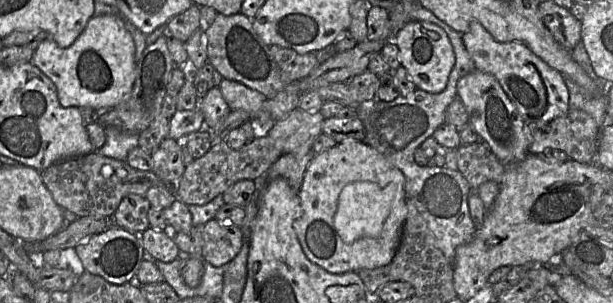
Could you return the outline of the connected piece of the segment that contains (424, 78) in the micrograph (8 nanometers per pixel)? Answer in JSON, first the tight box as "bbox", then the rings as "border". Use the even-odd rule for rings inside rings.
{"bbox":[394,21,455,94],"border":[[[411,21],[394,37],[394,44],[398,47],[401,67],[418,89],[437,94],[446,88],[455,64],[455,53],[444,29],[425,21]]]}

